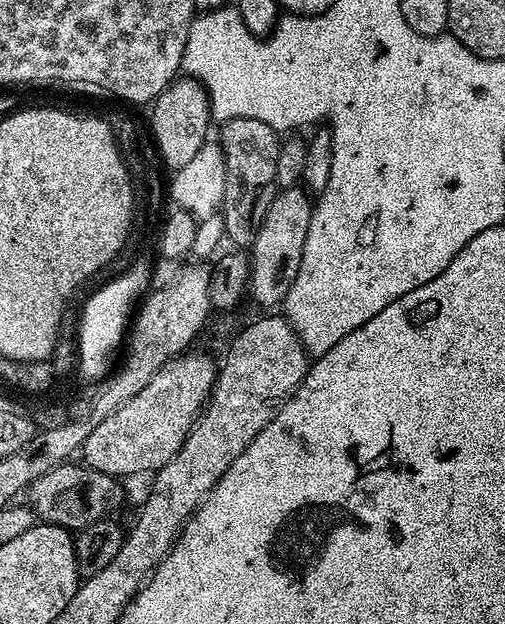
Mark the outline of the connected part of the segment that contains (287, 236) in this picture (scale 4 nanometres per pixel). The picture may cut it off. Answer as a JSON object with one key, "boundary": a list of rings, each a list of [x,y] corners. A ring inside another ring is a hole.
{"boundary":[[[306,188],[279,189],[269,211],[257,231],[254,243],[249,246],[251,262],[250,300],[259,305],[278,306],[287,298],[293,279],[301,267],[301,255],[305,251],[305,235],[309,235],[309,219],[313,208],[312,198]]]}

